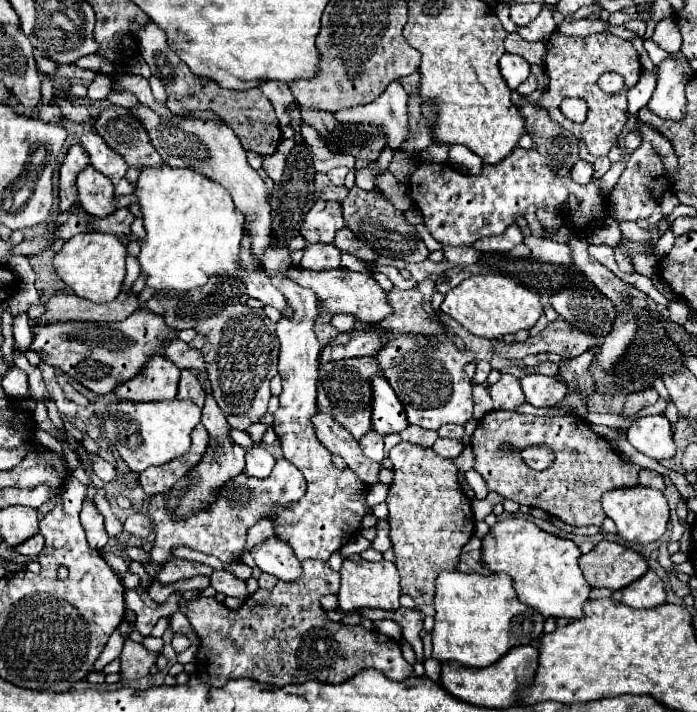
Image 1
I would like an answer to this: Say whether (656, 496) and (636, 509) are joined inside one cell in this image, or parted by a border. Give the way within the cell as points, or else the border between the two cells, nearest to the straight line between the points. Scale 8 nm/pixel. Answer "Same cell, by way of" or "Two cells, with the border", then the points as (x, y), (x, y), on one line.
Same cell, by way of (646, 506)

